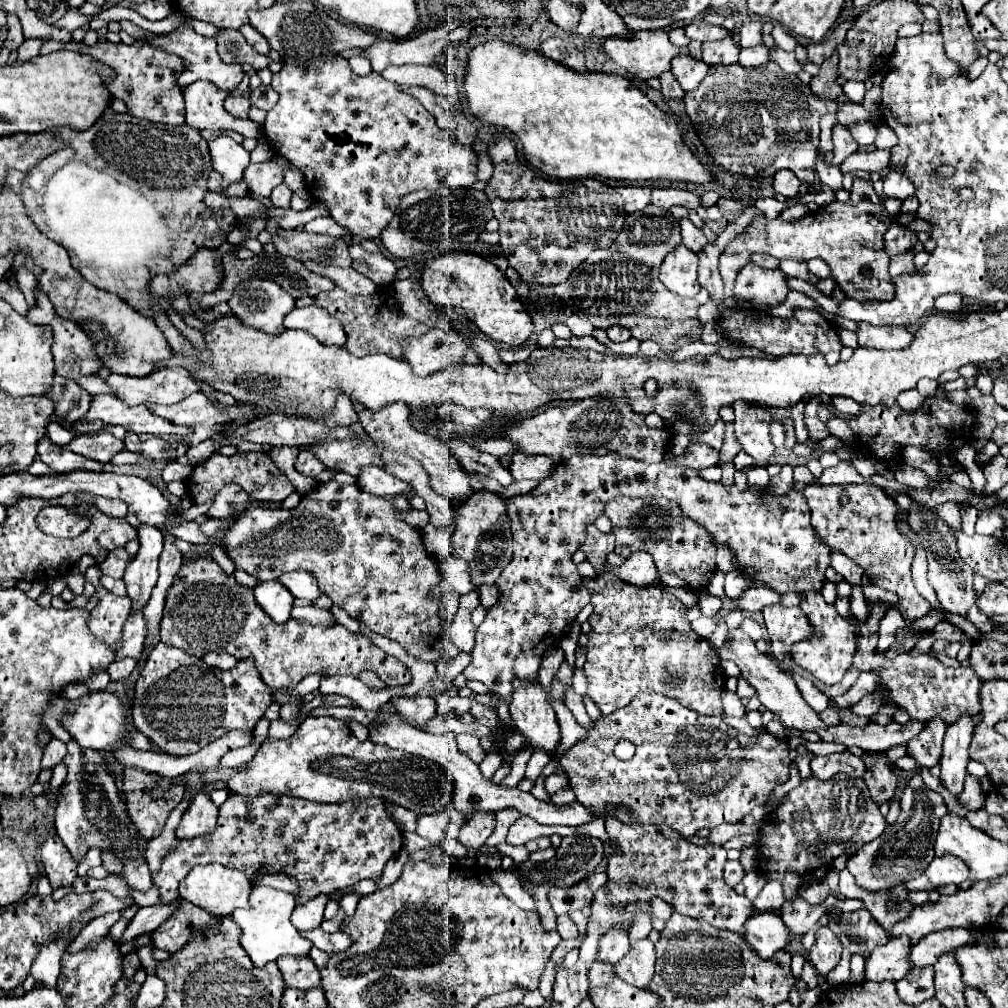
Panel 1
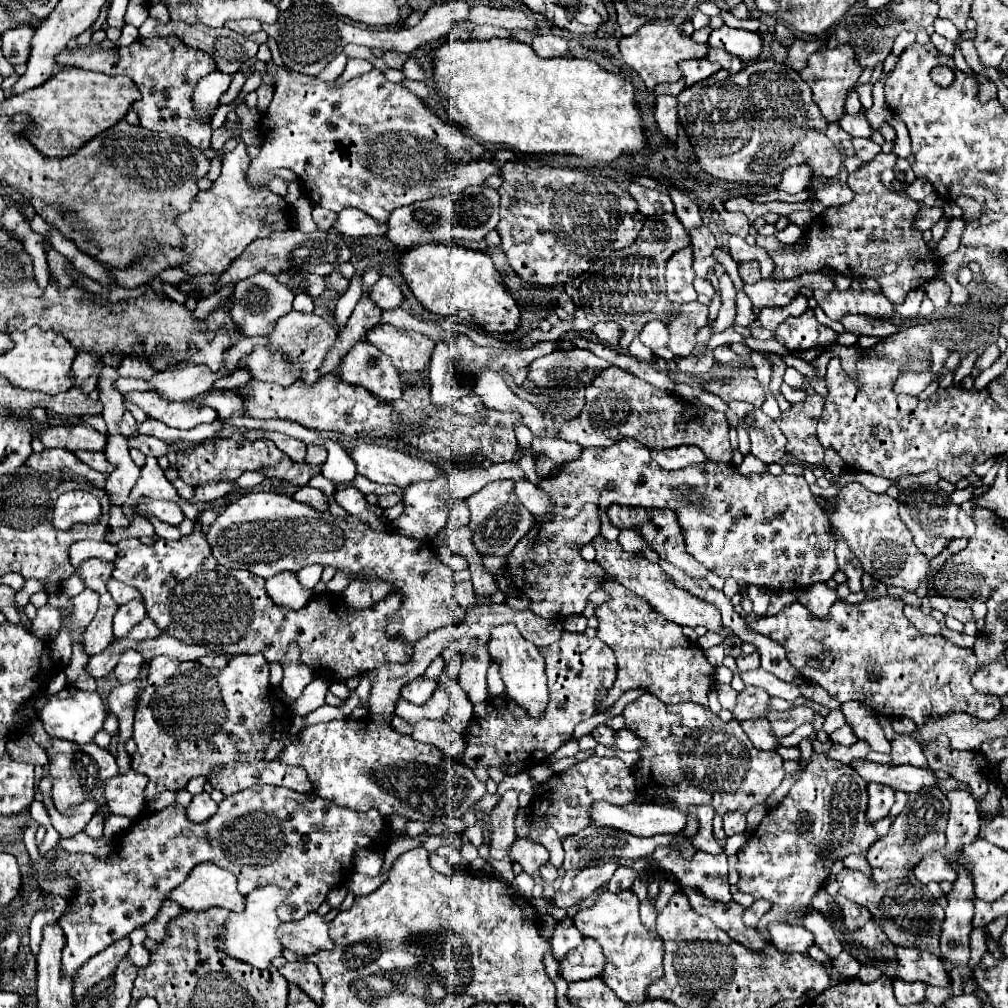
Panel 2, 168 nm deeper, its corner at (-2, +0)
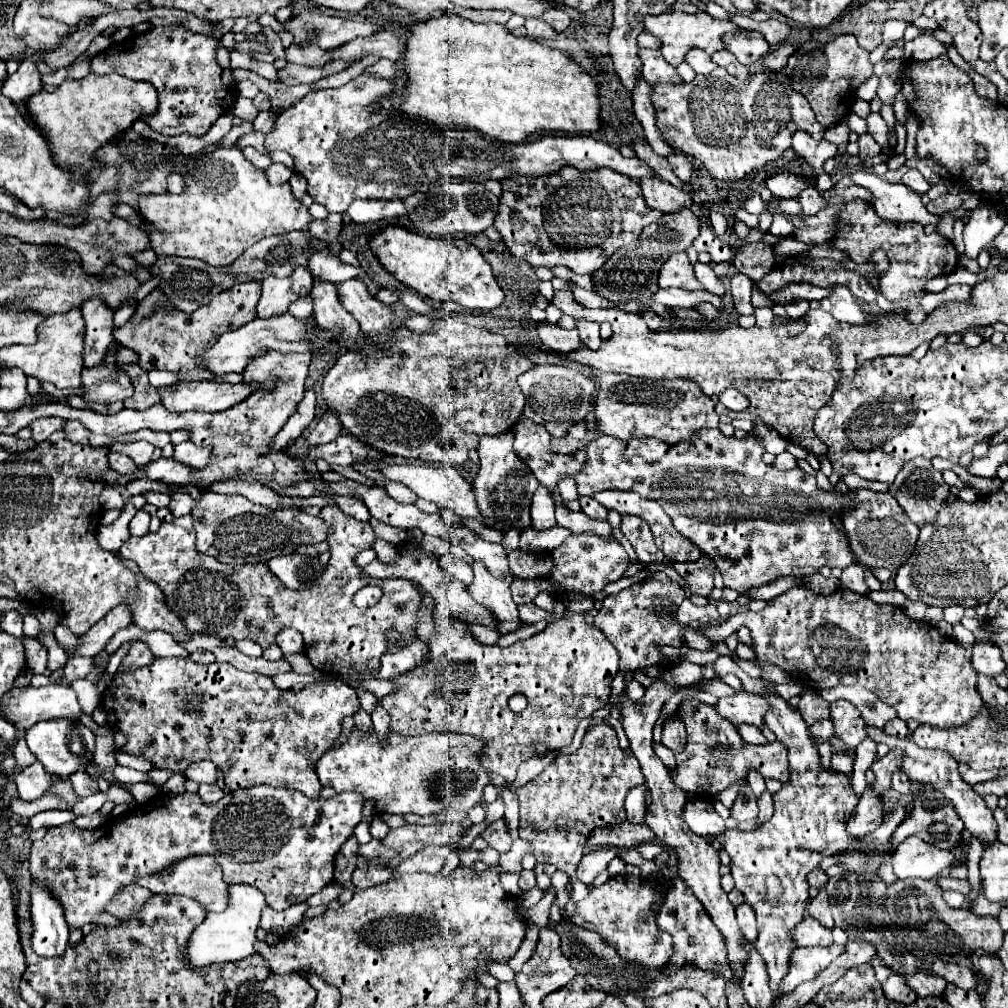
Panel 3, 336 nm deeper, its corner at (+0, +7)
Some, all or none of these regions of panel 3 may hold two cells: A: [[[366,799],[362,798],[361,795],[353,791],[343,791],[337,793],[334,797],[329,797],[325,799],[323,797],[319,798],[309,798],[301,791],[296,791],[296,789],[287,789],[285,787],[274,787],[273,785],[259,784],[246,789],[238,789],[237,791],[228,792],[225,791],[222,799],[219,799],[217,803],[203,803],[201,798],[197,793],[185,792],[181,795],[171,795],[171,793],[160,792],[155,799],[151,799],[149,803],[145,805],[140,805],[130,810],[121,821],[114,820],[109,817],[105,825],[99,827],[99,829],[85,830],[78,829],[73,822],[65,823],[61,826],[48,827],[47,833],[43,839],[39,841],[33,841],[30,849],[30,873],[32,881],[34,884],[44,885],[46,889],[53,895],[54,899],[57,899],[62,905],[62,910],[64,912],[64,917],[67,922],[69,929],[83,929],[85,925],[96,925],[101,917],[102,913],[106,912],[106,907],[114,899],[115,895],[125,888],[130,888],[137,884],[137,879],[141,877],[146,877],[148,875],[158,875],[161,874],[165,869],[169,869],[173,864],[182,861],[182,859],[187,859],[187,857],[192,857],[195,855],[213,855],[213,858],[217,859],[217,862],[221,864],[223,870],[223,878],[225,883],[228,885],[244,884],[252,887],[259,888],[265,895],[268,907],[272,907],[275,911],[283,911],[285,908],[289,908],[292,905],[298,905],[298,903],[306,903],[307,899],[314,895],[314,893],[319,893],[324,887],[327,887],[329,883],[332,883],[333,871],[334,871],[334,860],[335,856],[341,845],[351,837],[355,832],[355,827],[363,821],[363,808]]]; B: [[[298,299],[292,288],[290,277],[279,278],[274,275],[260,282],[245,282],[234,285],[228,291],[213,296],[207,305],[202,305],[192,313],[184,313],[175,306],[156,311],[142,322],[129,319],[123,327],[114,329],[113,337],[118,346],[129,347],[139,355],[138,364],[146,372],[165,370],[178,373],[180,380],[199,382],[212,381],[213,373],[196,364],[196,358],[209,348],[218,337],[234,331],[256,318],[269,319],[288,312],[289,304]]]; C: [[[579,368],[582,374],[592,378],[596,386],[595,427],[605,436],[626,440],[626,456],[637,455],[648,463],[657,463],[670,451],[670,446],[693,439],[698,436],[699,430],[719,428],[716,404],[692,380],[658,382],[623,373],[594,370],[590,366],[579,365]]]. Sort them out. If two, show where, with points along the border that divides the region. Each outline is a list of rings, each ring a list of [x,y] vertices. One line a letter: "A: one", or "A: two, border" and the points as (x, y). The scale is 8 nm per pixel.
A: one
B: two, border (260, 282), (261, 291), (255, 308), (257, 317)
C: two, border (627, 441), (631, 437), (655, 437), (670, 445)

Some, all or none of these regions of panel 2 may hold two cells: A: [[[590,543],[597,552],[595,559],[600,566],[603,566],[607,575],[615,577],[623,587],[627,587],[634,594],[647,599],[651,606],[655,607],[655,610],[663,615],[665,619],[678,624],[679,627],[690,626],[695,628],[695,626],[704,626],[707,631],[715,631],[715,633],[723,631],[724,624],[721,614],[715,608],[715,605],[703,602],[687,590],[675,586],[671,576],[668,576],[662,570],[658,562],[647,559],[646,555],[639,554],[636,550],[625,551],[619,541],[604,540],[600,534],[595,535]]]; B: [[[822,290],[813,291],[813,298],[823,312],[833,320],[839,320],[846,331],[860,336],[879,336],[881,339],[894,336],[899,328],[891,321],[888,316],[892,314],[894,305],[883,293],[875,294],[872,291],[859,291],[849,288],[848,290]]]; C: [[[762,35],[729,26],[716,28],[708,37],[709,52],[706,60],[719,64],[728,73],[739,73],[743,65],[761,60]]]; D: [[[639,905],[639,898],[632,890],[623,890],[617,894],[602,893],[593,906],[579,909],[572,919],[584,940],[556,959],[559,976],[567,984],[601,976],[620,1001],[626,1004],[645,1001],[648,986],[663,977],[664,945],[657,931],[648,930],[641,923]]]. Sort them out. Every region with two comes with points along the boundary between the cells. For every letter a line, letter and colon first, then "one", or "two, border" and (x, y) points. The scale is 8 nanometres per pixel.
A: one
B: two, border (838, 319), (845, 313), (850, 312), (887, 319)
C: two, border (710, 47), (722, 48), (744, 64)
D: two, border (584, 937), (588, 936), (594, 939), (599, 945), (603, 954), (601, 975)

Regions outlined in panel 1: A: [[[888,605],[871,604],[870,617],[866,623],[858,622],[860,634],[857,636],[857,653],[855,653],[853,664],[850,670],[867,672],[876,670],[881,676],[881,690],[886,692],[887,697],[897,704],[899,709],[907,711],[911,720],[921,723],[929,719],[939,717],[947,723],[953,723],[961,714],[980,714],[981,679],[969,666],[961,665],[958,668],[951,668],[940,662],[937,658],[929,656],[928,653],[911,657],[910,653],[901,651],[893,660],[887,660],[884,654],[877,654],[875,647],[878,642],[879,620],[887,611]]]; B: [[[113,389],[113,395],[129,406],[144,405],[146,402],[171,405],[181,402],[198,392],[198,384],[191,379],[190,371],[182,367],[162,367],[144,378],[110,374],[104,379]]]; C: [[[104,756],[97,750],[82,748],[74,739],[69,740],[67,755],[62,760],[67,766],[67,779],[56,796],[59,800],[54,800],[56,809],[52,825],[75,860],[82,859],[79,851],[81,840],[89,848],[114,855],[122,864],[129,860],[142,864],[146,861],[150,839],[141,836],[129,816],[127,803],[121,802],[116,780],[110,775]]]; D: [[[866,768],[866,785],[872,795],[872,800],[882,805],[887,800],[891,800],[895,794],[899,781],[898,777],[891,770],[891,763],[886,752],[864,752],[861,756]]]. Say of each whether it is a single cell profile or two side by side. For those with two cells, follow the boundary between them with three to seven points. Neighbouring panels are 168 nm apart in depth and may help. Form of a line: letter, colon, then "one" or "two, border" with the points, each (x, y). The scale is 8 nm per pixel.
A: one
B: one
C: one
D: one

